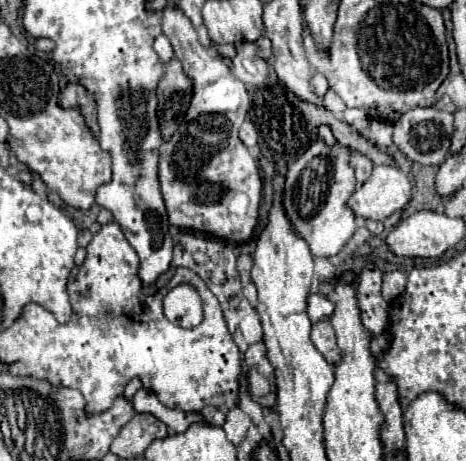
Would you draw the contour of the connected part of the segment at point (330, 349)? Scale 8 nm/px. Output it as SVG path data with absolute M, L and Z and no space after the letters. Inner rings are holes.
M330 318L328 320L320 320L320 322L314 322L312 324L312 344L316 346L316 350L330 362L330 364L338 364L342 360L342 352L336 344L336 334L334 334L334 328L330 324Z

